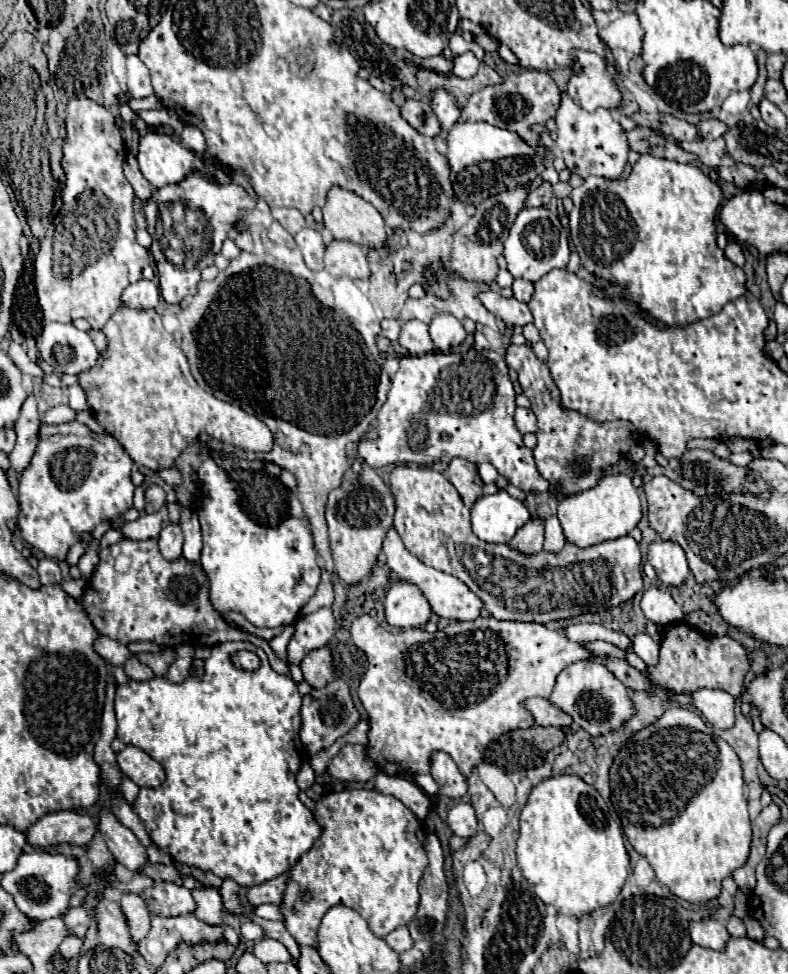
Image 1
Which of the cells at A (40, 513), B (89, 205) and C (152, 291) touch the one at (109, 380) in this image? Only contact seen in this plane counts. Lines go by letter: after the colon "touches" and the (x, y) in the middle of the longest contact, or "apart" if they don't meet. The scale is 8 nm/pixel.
A: touches (122, 446)
B: touches (110, 317)
C: touches (145, 308)

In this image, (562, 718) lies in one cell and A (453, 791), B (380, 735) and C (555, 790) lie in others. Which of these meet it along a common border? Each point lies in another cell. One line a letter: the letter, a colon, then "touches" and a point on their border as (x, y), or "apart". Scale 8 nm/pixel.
A: apart
B: touches (527, 709)
C: apart

